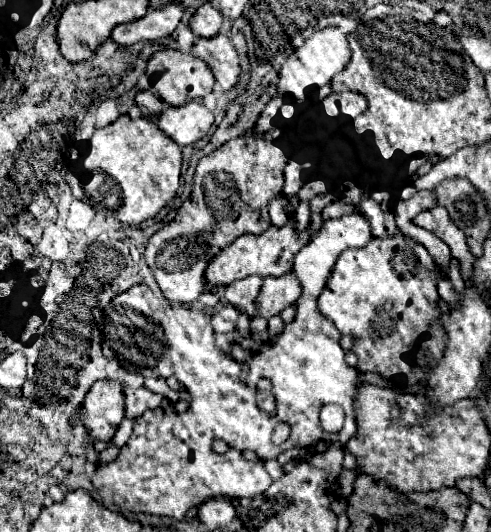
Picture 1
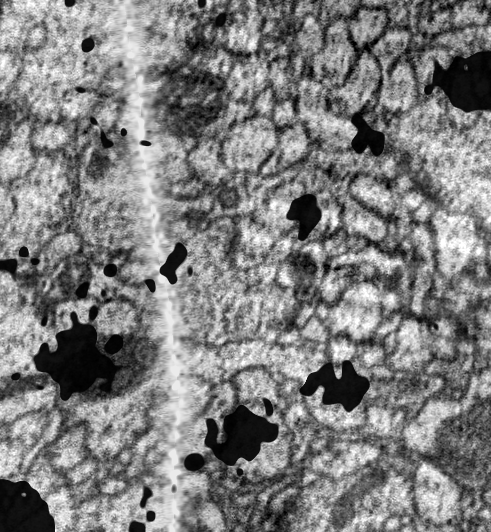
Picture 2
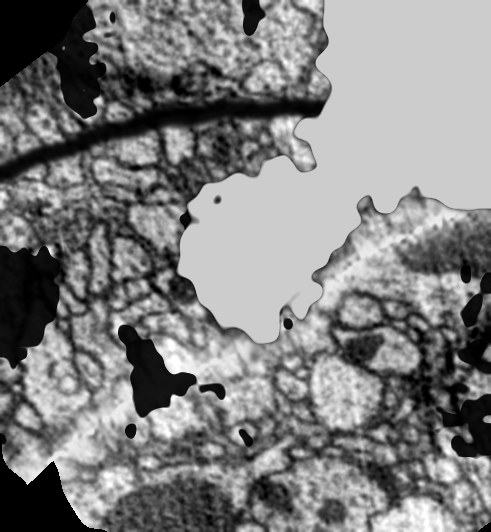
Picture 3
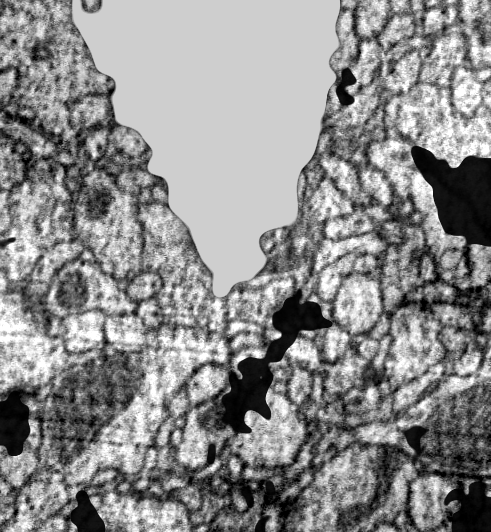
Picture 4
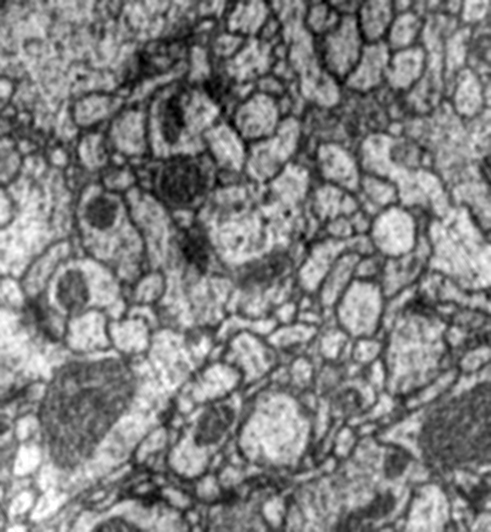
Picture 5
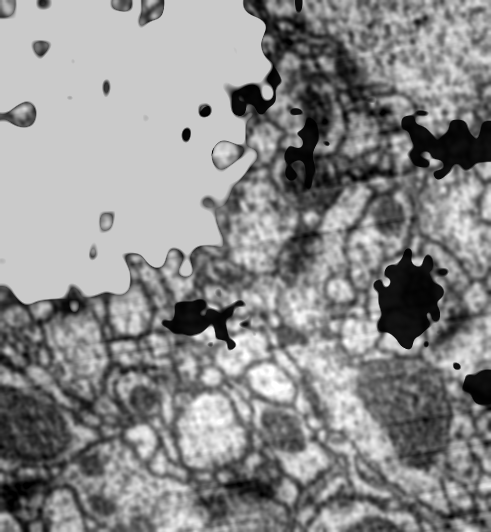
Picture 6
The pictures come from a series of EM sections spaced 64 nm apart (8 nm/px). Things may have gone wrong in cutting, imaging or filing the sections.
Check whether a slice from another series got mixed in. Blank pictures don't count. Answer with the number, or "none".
1

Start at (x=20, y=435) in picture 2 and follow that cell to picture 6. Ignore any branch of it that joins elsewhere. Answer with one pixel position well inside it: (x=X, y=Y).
(x=462, y=424)

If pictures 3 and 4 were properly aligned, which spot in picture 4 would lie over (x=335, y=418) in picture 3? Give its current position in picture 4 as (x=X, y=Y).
(x=286, y=444)

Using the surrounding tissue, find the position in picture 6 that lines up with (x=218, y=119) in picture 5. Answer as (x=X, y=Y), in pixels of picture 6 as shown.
(x=272, y=119)

